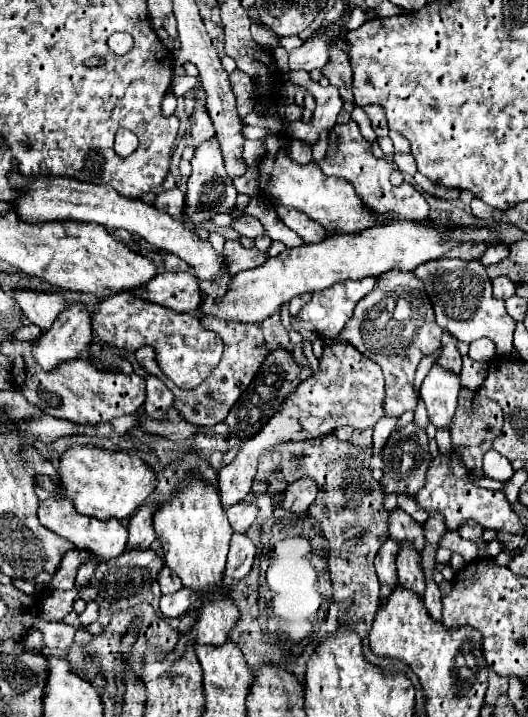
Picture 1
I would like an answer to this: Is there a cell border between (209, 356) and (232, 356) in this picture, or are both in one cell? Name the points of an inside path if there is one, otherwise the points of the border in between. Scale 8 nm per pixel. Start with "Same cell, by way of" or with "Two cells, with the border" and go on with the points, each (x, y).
Two cells, with the border (209, 376), (215, 370), (215, 367), (217, 367), (217, 365), (220, 363), (220, 360), (222, 359), (224, 343), (221, 337)

